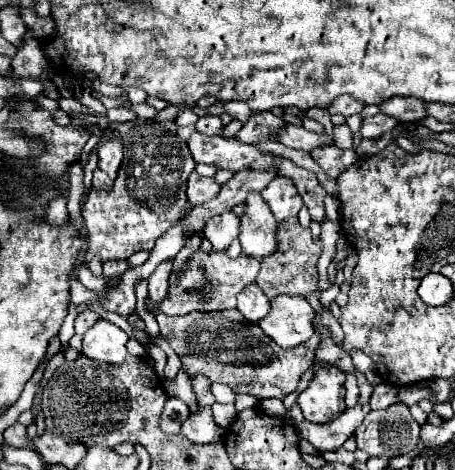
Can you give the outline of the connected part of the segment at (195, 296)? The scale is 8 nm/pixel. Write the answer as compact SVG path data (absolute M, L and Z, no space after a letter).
M193 251L189 263L181 269L181 277L175 285L169 287L167 297L163 299L163 313L165 315L189 315L191 311L223 311L235 307L237 293L253 283L259 273L259 261L251 259L251 255L239 255L231 259L227 253L221 251Z

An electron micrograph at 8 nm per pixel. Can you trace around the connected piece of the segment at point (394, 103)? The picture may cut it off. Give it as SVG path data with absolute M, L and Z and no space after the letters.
M395 97L381 105L381 111L385 115L397 117L401 123L415 123L419 119L427 117L423 99L407 99L407 97Z

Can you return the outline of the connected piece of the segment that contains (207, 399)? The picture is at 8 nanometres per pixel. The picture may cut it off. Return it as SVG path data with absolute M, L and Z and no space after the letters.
M197 375L197 377L193 379L193 393L197 395L201 407L215 403L215 399L213 399L213 395L211 395L211 381L209 381L205 375Z

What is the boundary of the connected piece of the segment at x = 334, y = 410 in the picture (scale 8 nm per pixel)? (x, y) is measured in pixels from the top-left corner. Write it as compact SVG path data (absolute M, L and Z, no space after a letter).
M313 365L309 387L297 397L303 417L311 423L329 423L345 411L345 373L335 365Z

